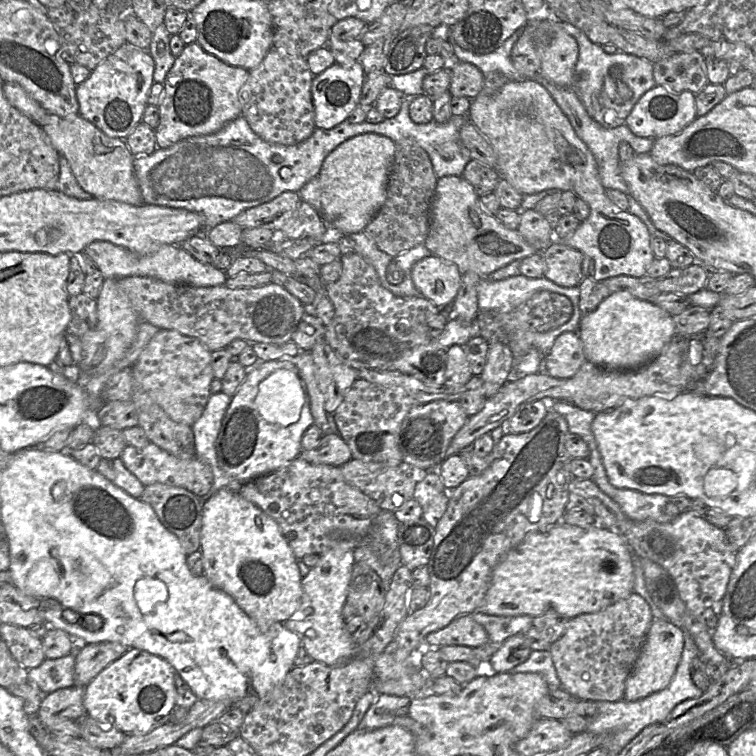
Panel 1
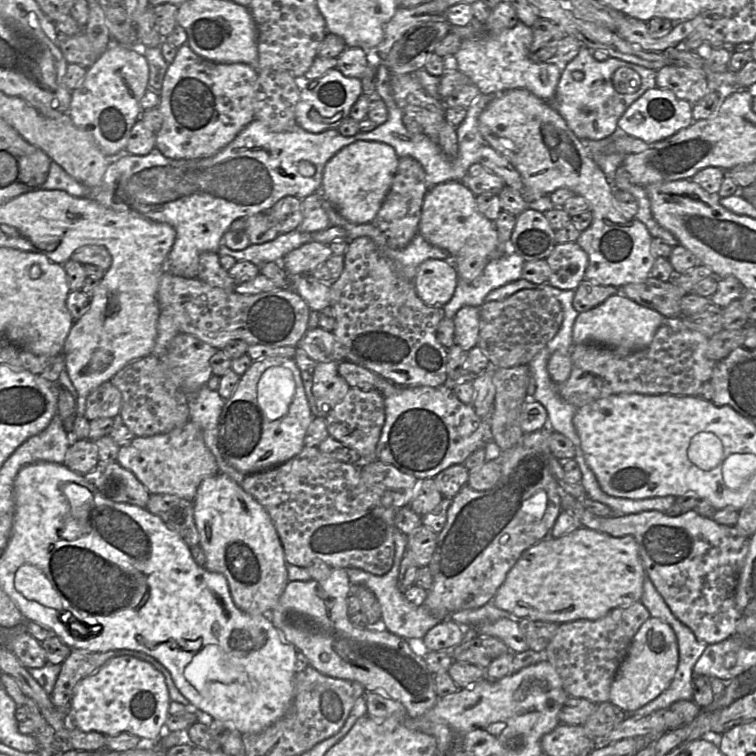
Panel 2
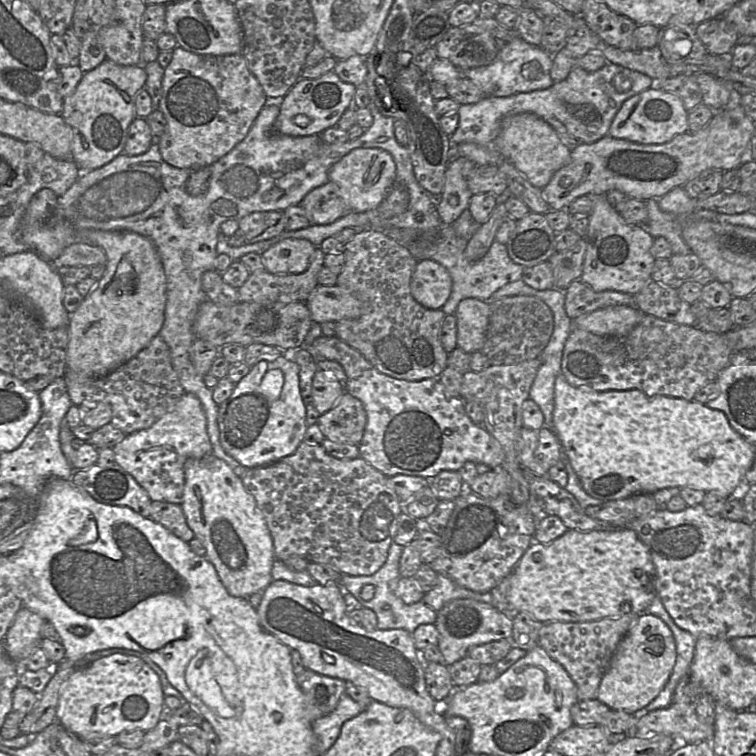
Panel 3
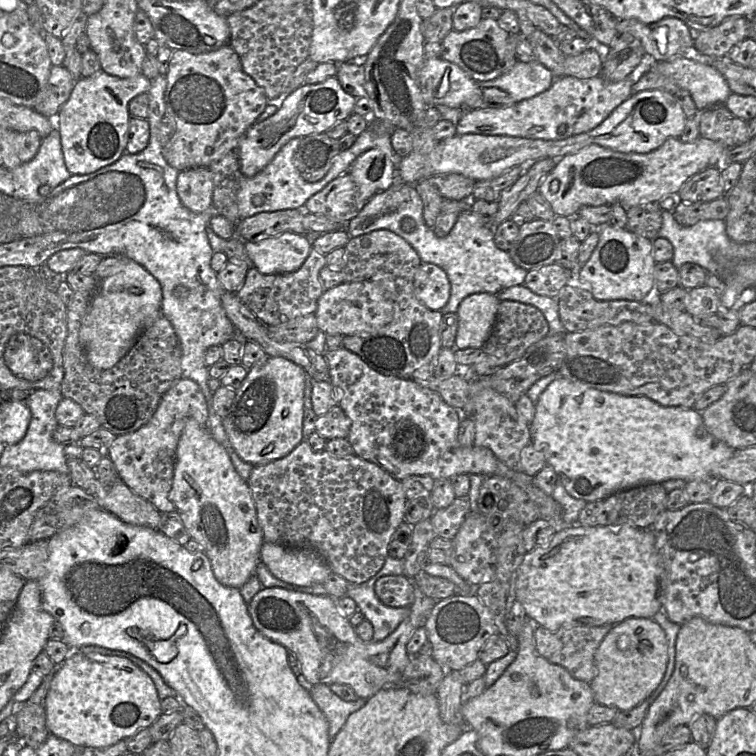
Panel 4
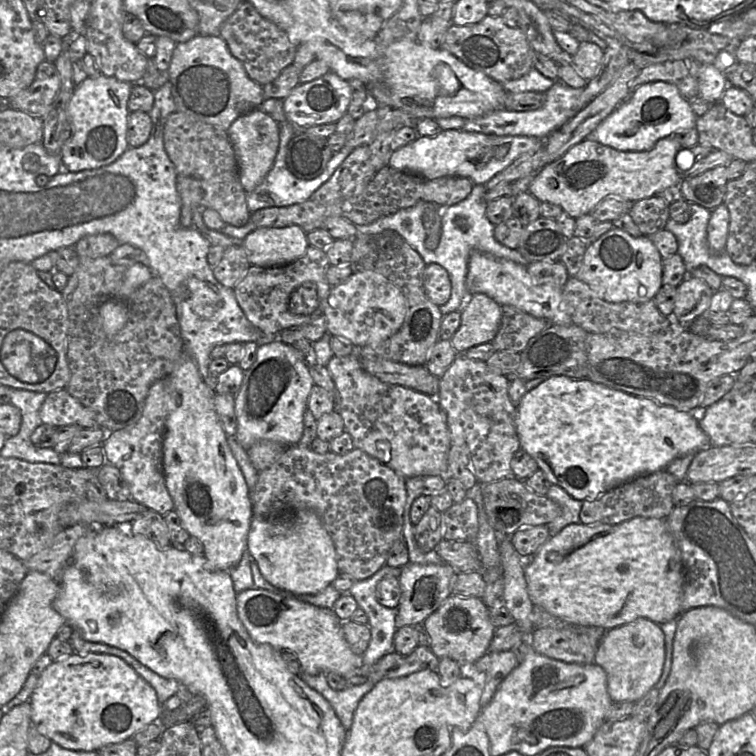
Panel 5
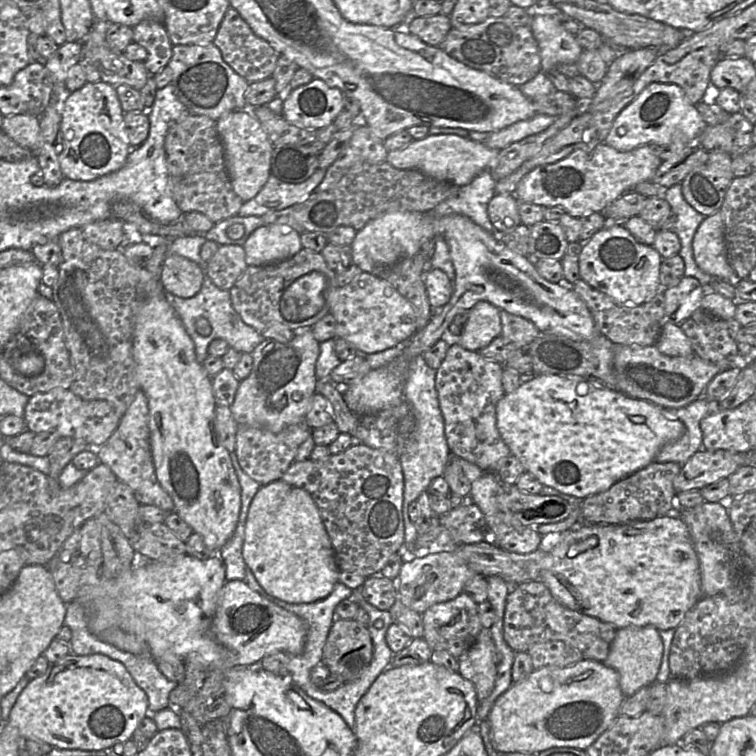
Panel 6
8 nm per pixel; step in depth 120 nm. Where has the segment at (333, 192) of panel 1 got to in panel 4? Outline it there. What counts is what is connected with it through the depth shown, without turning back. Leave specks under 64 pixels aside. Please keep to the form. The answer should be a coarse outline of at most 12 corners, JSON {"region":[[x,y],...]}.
{"region":[[370,148],[348,172],[367,202],[394,183],[395,166]]}

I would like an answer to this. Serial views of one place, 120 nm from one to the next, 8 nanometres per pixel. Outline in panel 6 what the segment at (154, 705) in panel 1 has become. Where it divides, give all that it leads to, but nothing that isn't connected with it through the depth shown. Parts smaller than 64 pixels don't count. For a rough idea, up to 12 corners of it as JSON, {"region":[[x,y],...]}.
{"region":[[70,653],[7,722],[95,751],[130,740],[147,695],[121,662]]}

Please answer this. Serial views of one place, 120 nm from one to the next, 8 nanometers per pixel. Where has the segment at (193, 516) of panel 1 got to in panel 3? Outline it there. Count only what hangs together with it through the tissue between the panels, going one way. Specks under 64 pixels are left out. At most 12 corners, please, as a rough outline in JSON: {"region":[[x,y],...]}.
{"region":[[151,502],[153,521],[184,542],[195,537],[180,504]]}

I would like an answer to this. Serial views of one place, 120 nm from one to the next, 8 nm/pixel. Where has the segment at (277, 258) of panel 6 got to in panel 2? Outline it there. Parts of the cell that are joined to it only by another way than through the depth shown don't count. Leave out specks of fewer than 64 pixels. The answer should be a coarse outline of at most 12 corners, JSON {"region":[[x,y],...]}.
{"region":[[309,241],[280,264],[289,275],[310,274],[331,255]]}

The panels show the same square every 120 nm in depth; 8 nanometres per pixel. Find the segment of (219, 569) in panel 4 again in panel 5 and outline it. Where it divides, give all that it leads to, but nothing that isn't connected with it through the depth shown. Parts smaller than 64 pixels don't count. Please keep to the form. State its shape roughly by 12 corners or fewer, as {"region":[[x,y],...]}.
{"region":[[183,352],[168,377],[166,486],[206,562],[247,549],[251,492]]}

